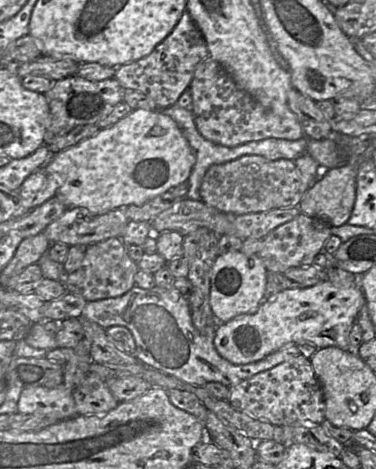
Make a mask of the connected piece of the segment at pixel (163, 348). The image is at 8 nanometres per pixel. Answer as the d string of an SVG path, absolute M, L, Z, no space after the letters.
M135 285L120 297L87 302L81 316L104 329L126 327L135 341L135 357L141 363L198 386L219 382L230 388L301 354L296 344L289 344L253 363L235 365L229 362L215 348L216 325L209 325L205 332L199 332L193 325L187 296L173 287L143 289Z

